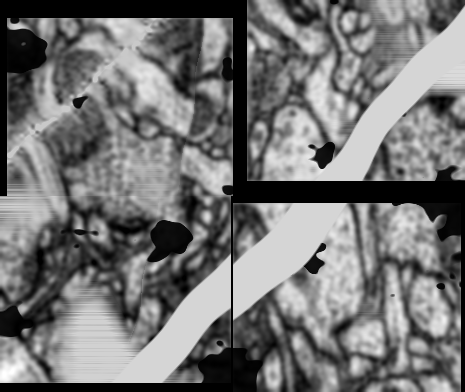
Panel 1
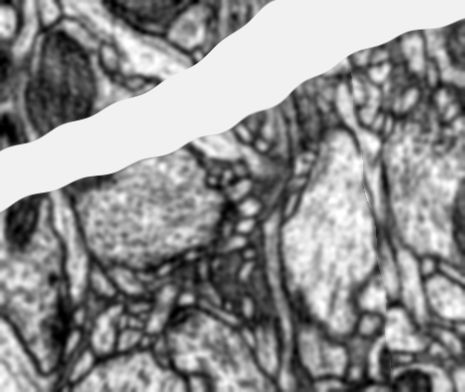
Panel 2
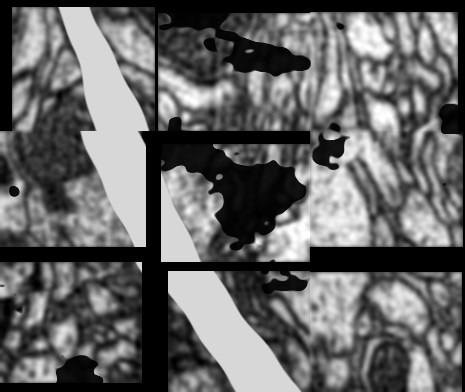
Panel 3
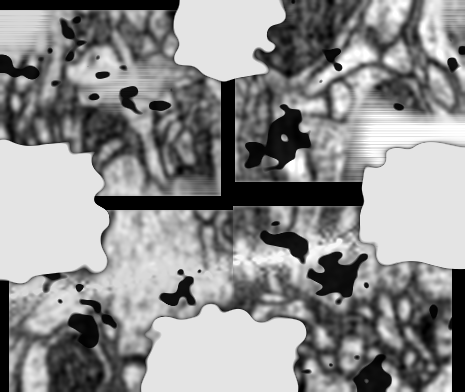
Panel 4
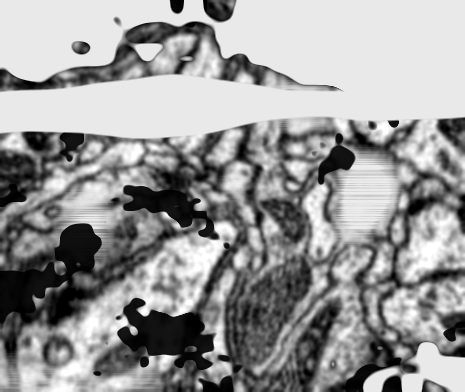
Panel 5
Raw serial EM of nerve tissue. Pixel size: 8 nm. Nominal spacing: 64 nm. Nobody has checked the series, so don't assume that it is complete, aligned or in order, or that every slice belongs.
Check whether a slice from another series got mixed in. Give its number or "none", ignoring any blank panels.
5

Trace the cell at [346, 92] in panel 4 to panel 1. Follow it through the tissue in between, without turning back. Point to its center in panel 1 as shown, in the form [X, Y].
[119, 90]

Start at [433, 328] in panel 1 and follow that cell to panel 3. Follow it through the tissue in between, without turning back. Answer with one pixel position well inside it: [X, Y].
[416, 221]

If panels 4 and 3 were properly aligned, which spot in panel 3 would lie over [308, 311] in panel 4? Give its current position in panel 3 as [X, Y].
[100, 302]

